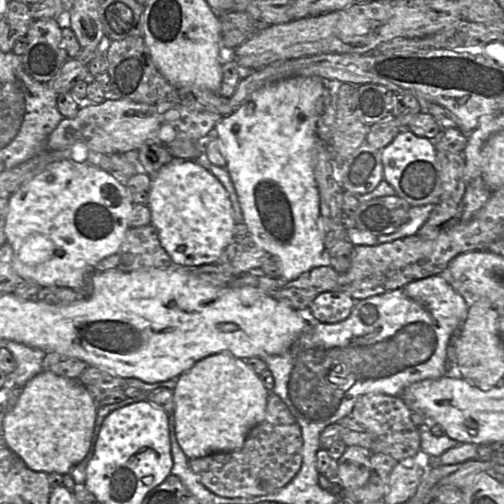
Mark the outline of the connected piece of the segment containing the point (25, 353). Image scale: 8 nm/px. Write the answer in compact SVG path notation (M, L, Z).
M4 339L4 347L12 353L16 361L14 372L7 375L5 387L9 389L23 387L43 371L42 361L46 355L44 350L6 339Z

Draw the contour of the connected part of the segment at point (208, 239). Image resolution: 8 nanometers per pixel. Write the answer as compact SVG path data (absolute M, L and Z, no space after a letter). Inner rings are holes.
M172 159L151 177L148 207L151 225L159 235L159 240L173 265L182 268L197 268L217 263L226 247L234 239L235 220L229 195L221 182L195 160Z

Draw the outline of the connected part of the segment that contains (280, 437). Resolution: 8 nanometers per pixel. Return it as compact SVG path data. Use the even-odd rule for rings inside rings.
M270 392L264 420L250 430L241 449L189 459L189 466L201 483L218 496L257 497L276 492L294 478L302 464L302 447L301 428L295 417L282 399Z

